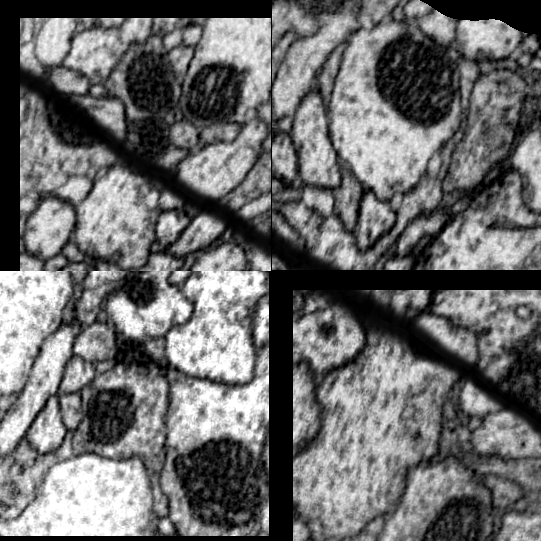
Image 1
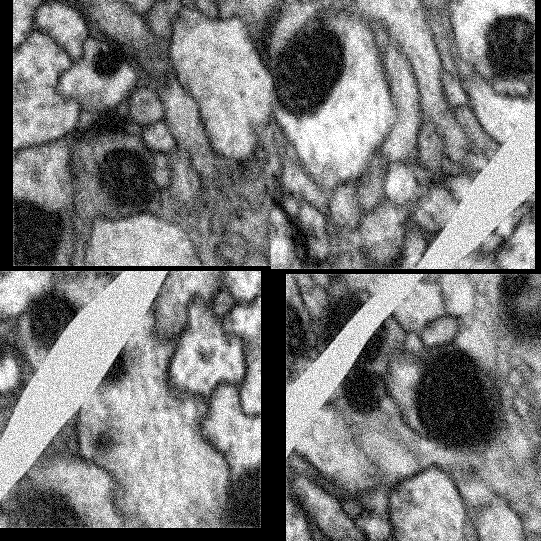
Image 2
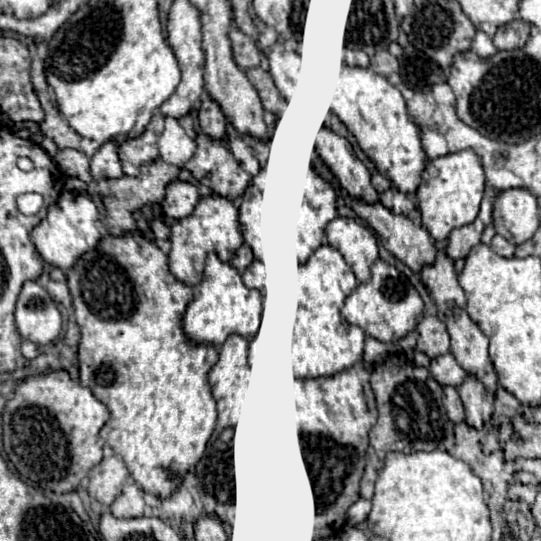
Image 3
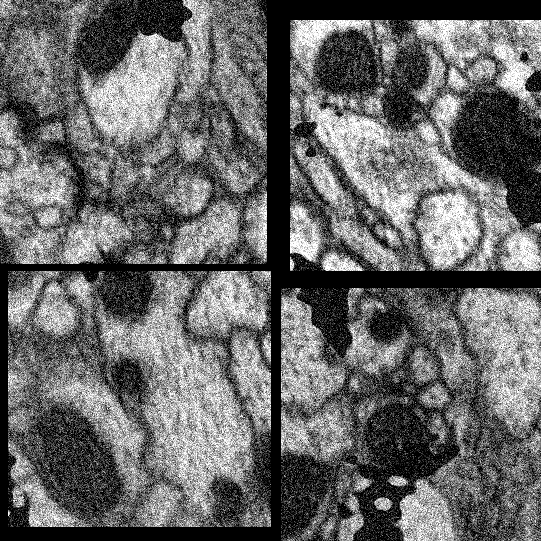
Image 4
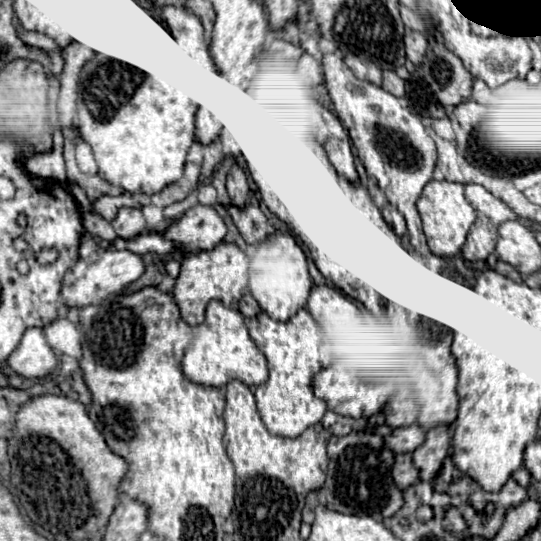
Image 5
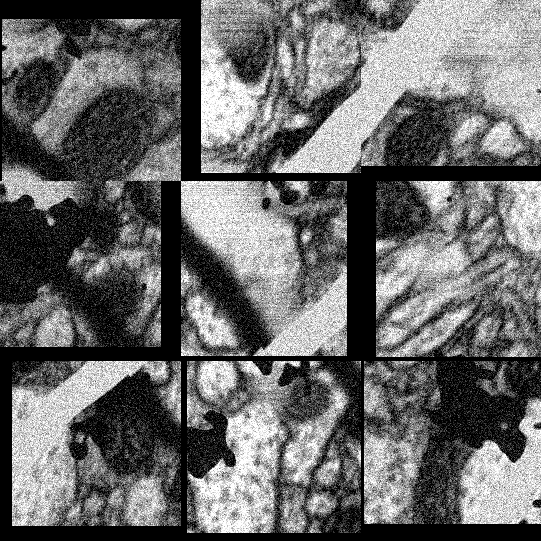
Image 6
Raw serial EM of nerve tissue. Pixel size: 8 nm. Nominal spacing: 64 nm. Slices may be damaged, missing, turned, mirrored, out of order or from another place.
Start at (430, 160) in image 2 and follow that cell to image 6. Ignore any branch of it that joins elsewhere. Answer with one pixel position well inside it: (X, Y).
(487, 329)

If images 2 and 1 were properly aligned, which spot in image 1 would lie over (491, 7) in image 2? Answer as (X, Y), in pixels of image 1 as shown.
(238, 54)

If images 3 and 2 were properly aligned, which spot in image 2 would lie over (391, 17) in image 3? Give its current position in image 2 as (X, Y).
(307, 325)

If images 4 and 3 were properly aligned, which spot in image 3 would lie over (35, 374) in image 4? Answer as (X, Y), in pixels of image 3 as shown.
(9, 371)

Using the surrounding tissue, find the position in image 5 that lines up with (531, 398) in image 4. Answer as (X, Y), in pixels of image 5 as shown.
(511, 445)

